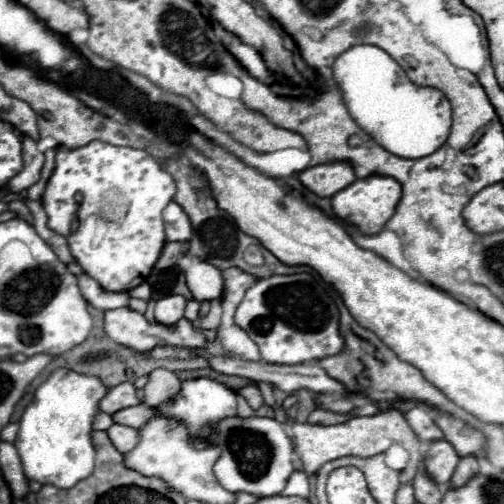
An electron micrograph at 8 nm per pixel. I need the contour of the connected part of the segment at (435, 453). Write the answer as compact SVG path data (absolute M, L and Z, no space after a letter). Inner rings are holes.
M445 440L433 442L423 460L423 468L429 468L429 476L433 476L437 484L447 484L457 464L459 464L459 456L453 450L453 446Z

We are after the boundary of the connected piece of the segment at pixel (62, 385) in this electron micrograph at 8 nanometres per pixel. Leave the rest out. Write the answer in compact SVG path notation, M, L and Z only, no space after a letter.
M55 370L35 392L33 402L25 408L21 422L19 422L19 434L15 438L15 448L21 456L23 472L29 480L37 480L39 484L51 484L57 488L73 488L79 480L87 478L93 472L95 462L95 450L91 444L91 424L93 416L99 410L99 400L105 396L105 386L95 376L81 376L71 370Z

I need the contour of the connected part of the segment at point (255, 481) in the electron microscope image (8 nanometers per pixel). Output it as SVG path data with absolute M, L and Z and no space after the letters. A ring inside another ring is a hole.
M225 418L217 424L217 434L213 438L221 448L221 458L217 460L213 472L221 486L229 492L247 492L259 498L281 494L293 468L293 442L285 434L283 424L273 418Z

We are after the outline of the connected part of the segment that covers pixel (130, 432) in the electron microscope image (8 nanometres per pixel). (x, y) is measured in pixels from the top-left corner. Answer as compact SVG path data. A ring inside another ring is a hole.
M113 424L109 430L109 440L113 440L113 446L121 452L121 454L127 454L129 450L135 448L139 436L137 436L137 430L135 428L129 428L129 426L119 426L119 424Z

